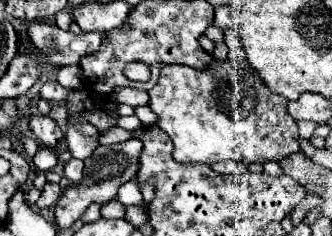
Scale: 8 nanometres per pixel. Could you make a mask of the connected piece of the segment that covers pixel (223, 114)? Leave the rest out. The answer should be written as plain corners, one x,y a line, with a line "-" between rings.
213,60
209,70
195,70
187,66
165,66
161,72
159,82
151,96
151,110
159,116
157,126
169,134
175,144
173,158
177,162
201,162
201,164
215,164
221,160
239,160
245,164
251,162
277,162
285,156
299,152
299,134
297,124
287,112
287,100
269,92
265,84
259,80
255,72
245,72
239,68
231,68
231,62
217,62

